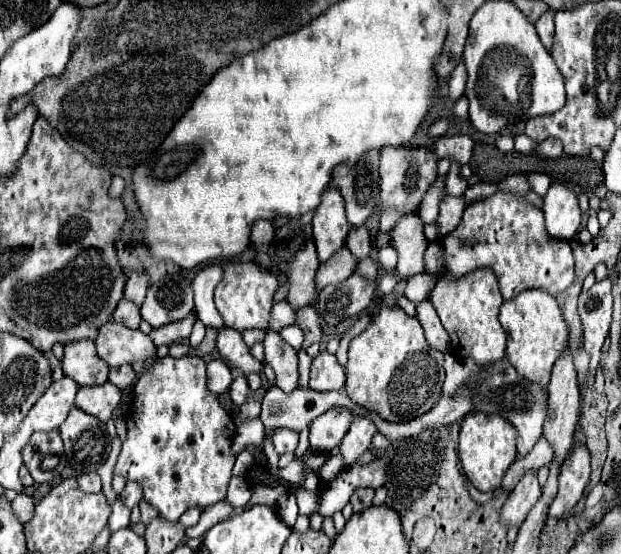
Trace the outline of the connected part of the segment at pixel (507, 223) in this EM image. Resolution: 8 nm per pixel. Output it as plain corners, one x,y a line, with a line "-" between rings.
496,192
484,200
468,204
456,230
452,230
442,240
442,248
444,248
444,258
446,258
444,268
442,268
444,274
460,278
476,268
492,268
498,278
504,300
512,300
520,292
532,290
532,288
544,288
552,296
556,296
564,292
574,280
574,256
572,256
572,248
568,240
554,240
554,236
546,232
542,210
530,206
524,196
512,194
512,192

